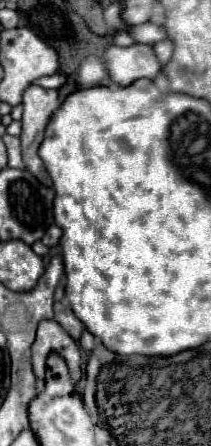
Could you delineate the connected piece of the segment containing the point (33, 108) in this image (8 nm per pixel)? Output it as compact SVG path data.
M30 85L22 95L22 107L24 115L20 141L24 165L30 173L34 173L34 177L38 177L38 181L42 181L42 185L50 185L48 171L44 169L44 163L38 157L38 147L44 139L44 129L50 115L54 113L54 109L58 109L58 91Z

